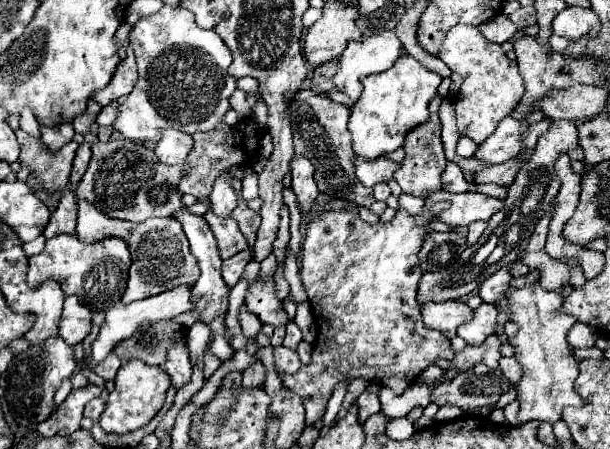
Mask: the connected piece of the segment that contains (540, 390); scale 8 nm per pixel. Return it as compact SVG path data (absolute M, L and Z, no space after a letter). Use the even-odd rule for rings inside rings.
M539 274L531 284L523 288L513 288L507 294L507 308L511 312L509 320L519 326L517 334L509 340L515 348L515 358L523 368L523 376L517 382L517 402L519 422L549 422L555 424L561 420L563 408L567 406L583 406L585 400L575 392L573 384L579 376L579 362L573 356L573 348L567 342L567 334L571 326L577 322L575 316L561 314L563 308L563 286L555 290L545 290L539 284Z

